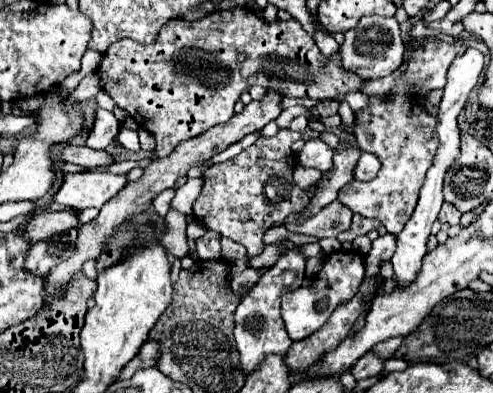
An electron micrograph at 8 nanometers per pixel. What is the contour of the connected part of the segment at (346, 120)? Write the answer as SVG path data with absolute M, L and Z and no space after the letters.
M341 103L337 113L339 113L339 117L341 117L341 129L343 129L343 131L349 131L351 125L353 125L353 111L351 111L351 107L349 107L347 103Z

